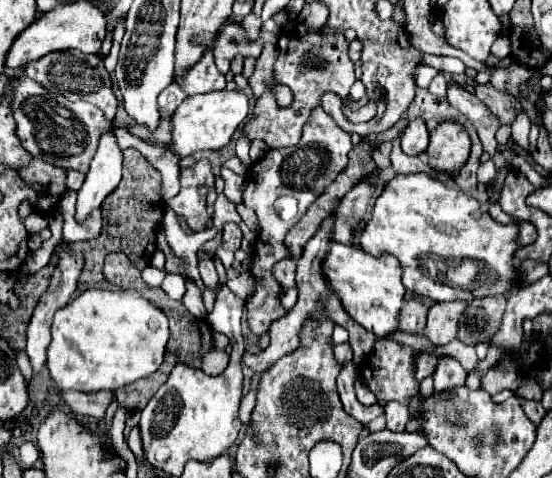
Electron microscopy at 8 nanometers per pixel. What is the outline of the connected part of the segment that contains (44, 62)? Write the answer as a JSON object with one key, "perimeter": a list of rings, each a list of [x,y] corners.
{"perimeter":[[[64,50],[64,52],[54,52],[54,54],[46,54],[36,62],[30,62],[26,66],[26,76],[30,76],[32,80],[40,82],[44,88],[64,94],[68,100],[86,100],[94,106],[98,106],[106,120],[114,120],[116,114],[116,96],[112,92],[112,82],[110,82],[110,74],[104,68],[102,60],[94,60],[94,56],[76,52],[76,50]]]}

